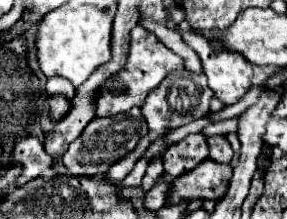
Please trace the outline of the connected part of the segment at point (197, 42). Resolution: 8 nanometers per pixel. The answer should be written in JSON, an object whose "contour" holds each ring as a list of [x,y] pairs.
{"contour":[[[182,32],[182,38],[200,56],[208,86],[224,106],[238,102],[252,88],[252,66],[246,58],[226,50],[214,54],[208,40],[196,32]]]}

